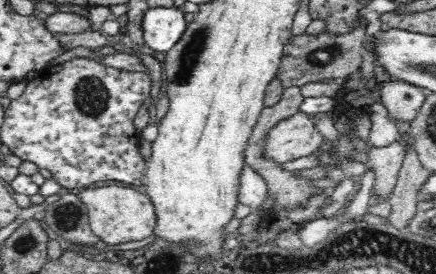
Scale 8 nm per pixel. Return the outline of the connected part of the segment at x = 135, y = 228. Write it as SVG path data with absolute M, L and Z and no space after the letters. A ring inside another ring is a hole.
M112 185L112 187L86 189L78 197L88 210L90 229L108 245L140 241L140 239L146 239L148 235L155 233L154 229L157 225L156 209L148 194L138 193L127 185L119 187Z

